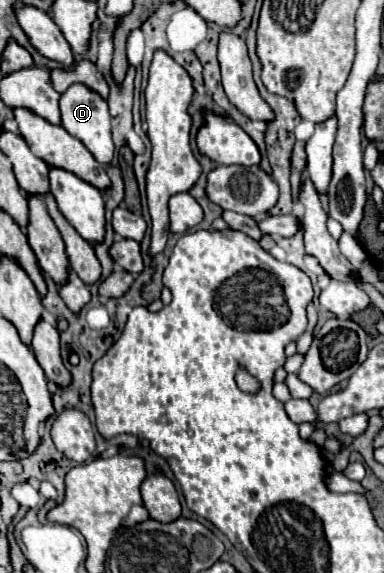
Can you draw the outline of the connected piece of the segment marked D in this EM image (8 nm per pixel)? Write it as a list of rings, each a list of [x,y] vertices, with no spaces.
[[[82,83],[70,85],[62,95],[60,95],[60,113],[62,113],[62,127],[80,139],[88,151],[102,163],[108,165],[114,153],[114,143],[112,143],[112,133],[110,133],[110,113],[108,113],[108,101],[92,91],[90,87]]]

